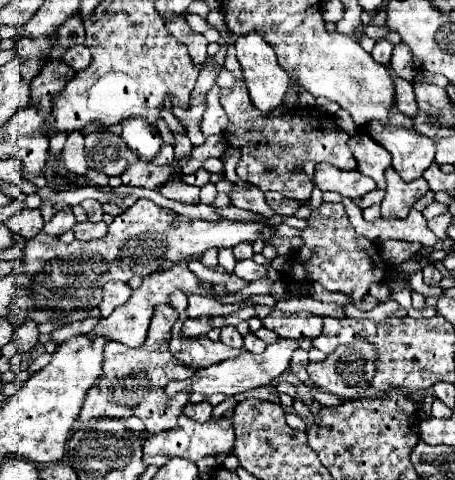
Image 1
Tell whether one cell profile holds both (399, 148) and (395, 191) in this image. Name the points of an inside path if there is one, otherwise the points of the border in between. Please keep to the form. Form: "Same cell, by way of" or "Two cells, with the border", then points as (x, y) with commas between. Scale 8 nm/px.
Two cells, with the border (391, 167), (394, 168), (394, 170), (406, 182), (413, 182), (414, 180), (423, 177)

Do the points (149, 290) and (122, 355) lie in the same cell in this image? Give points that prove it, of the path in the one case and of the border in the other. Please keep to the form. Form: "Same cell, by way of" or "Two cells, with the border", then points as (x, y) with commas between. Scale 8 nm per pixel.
Two cells, with the border (107, 341), (121, 342), (132, 348), (144, 345), (156, 308), (162, 304), (170, 305)

